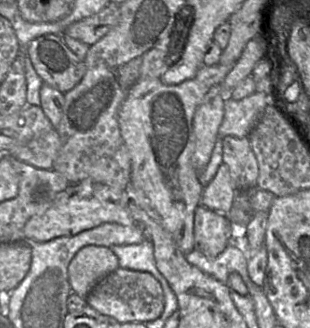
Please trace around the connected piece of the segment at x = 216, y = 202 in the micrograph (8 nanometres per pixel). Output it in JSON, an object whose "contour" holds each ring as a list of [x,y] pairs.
{"contour":[[[222,164],[213,180],[203,189],[200,205],[227,216],[236,193],[229,169]]]}

